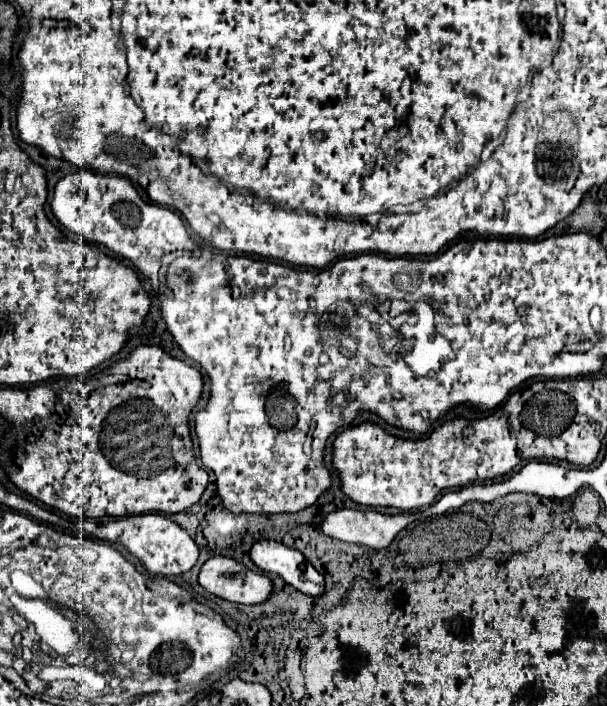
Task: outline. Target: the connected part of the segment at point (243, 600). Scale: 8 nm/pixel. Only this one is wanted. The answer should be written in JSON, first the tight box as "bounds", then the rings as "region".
{"bounds":[198,556,272,604],"region":[[[214,556],[200,568],[198,582],[210,594],[238,602],[238,604],[260,604],[272,592],[272,582],[262,572],[252,572],[234,558]]]}

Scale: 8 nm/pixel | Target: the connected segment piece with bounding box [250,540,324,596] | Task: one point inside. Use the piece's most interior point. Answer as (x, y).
(271, 556)

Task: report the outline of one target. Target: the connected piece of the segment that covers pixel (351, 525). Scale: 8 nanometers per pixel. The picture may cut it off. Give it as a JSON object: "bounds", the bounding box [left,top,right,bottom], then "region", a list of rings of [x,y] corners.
{"bounds":[322,508,410,548],"region":[[[344,508],[330,512],[322,522],[322,532],[342,542],[364,544],[368,548],[388,548],[396,534],[410,522],[410,514],[382,514],[376,510]]]}

